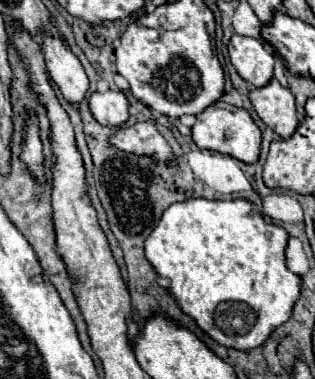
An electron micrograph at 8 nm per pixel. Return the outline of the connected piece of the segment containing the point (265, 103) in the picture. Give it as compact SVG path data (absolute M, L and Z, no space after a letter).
M272 79L266 87L252 87L250 101L258 117L282 139L292 137L292 133L298 129L294 95L290 93L290 89L284 89L276 79Z

